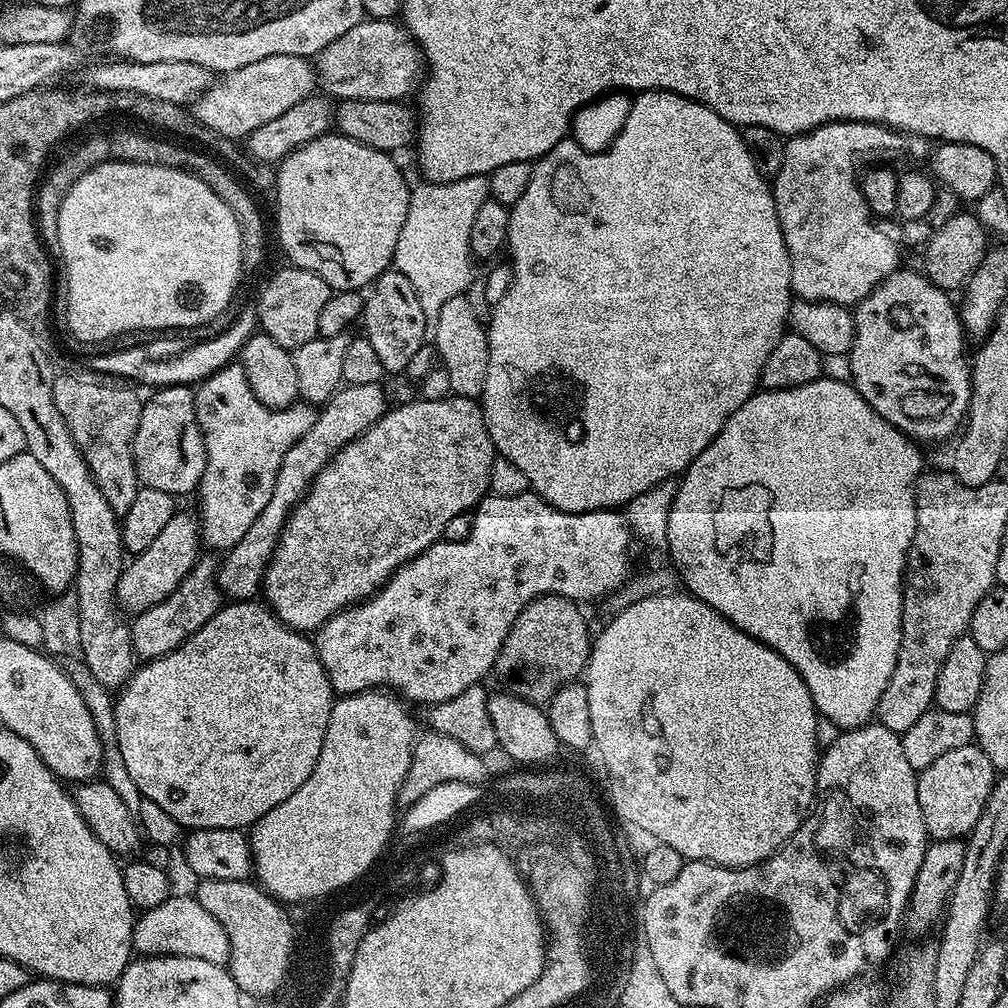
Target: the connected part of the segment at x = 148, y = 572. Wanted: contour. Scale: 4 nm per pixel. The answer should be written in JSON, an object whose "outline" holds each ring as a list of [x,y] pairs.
{"outline":[[[178,510],[174,518],[166,522],[162,534],[158,534],[158,538],[154,538],[146,550],[135,553],[130,562],[125,563],[124,573],[118,578],[116,587],[116,599],[121,609],[129,608],[132,614],[145,612],[150,606],[167,598],[190,575],[202,549],[200,525],[193,513],[192,516],[184,510]]]}

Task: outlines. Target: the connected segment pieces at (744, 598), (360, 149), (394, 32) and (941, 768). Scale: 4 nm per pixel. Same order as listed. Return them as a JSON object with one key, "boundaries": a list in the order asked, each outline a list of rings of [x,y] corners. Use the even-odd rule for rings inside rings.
{"boundaries":[[[[821,378],[810,382],[806,386],[774,388],[753,392],[746,402],[742,402],[742,406],[738,406],[738,410],[734,410],[734,414],[730,414],[730,418],[724,423],[719,434],[712,439],[710,446],[706,446],[706,450],[702,450],[702,454],[698,454],[698,458],[694,458],[694,462],[689,468],[684,469],[676,485],[676,497],[670,506],[670,522],[666,526],[666,534],[668,535],[666,552],[672,555],[672,560],[676,563],[676,572],[684,579],[685,585],[683,584],[683,587],[691,595],[696,596],[702,602],[706,602],[714,610],[721,612],[735,628],[750,634],[758,642],[762,642],[766,646],[770,646],[778,654],[782,654],[782,658],[786,658],[786,662],[790,662],[790,666],[794,666],[794,670],[798,670],[798,674],[802,674],[802,682],[806,682],[806,686],[810,690],[817,713],[823,719],[825,716],[830,723],[837,724],[837,729],[840,730],[860,728],[875,717],[876,707],[882,698],[882,690],[886,690],[886,682],[890,682],[890,674],[894,674],[894,662],[898,658],[898,646],[900,645],[900,619],[902,618],[902,602],[904,601],[904,570],[908,563],[908,551],[916,533],[916,479],[920,477],[922,471],[920,451],[922,451],[922,448],[917,441],[911,440],[904,432],[899,432],[893,424],[886,422],[886,418],[882,418],[876,413],[862,398],[860,391],[851,383]]],[[[339,134],[320,136],[314,142],[294,150],[286,159],[281,160],[274,172],[274,193],[276,192],[276,232],[280,235],[280,244],[289,256],[291,263],[297,268],[305,268],[318,274],[328,283],[328,287],[337,292],[364,290],[377,280],[381,274],[393,267],[392,255],[398,246],[398,234],[402,234],[402,225],[406,223],[406,210],[410,206],[410,183],[404,177],[404,172],[395,164],[393,157],[377,148],[366,146],[357,140],[351,140]]],[[[365,18],[358,26],[350,26],[342,38],[334,38],[330,46],[326,46],[315,57],[314,67],[318,84],[329,97],[342,100],[394,100],[403,101],[404,96],[413,95],[414,89],[422,80],[422,53],[413,40],[412,35],[403,23],[391,20]]],[[[975,743],[958,746],[958,750],[949,750],[947,754],[942,754],[942,758],[930,762],[930,766],[926,766],[916,777],[918,806],[922,806],[922,818],[929,837],[932,840],[958,840],[967,837],[978,822],[986,806],[986,798],[990,798],[990,790],[997,779],[998,769]]]]}

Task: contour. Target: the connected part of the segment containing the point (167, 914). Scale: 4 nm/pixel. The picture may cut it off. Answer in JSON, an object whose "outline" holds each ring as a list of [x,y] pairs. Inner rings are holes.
{"outline":[[[191,895],[169,896],[162,906],[143,909],[132,925],[132,947],[141,957],[146,956],[193,956],[221,966],[228,962],[226,930]]]}

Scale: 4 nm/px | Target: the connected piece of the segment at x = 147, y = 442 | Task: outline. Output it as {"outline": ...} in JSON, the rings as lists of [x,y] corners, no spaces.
{"outline":[[[189,385],[170,386],[153,391],[152,396],[143,401],[138,420],[138,430],[132,443],[132,457],[136,463],[136,473],[141,485],[154,490],[166,490],[170,495],[183,498],[187,492],[195,493],[200,486],[202,470],[206,466],[206,446],[204,435],[196,417],[196,394]]]}

